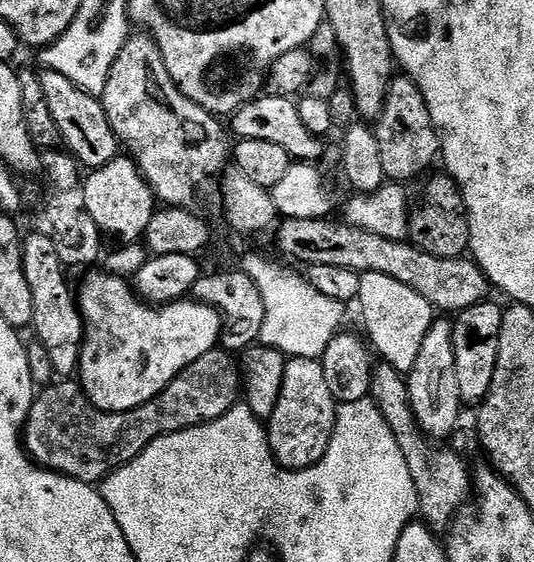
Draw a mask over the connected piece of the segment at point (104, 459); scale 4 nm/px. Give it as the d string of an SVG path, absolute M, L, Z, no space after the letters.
M222 347L210 349L201 359L197 359L185 371L181 371L165 387L165 391L158 393L149 403L137 407L133 411L124 413L110 413L101 411L87 397L87 393L75 379L59 379L46 386L36 396L35 402L27 416L26 425L21 429L21 441L25 446L25 452L36 465L44 469L51 469L54 473L64 473L66 477L72 477L78 481L88 483L102 482L108 473L118 469L125 461L131 461L149 443L153 443L159 437L164 437L177 431L185 431L189 427L197 427L225 415L236 405L241 397L240 366L236 358L228 350Z

